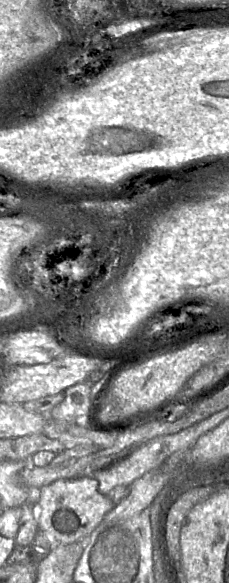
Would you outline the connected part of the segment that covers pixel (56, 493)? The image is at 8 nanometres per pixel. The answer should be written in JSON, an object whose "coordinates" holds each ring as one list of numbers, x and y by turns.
{"coordinates":[[93,476,59,479,39,489,39,530,55,545,64,545,86,539,114,508,110,497,99,491]]}

